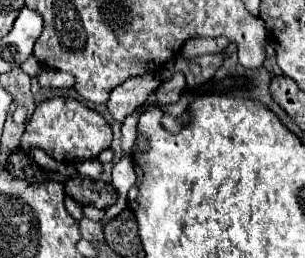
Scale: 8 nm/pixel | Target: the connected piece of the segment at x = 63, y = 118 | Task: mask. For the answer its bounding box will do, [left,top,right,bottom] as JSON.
[20,95,112,163]

